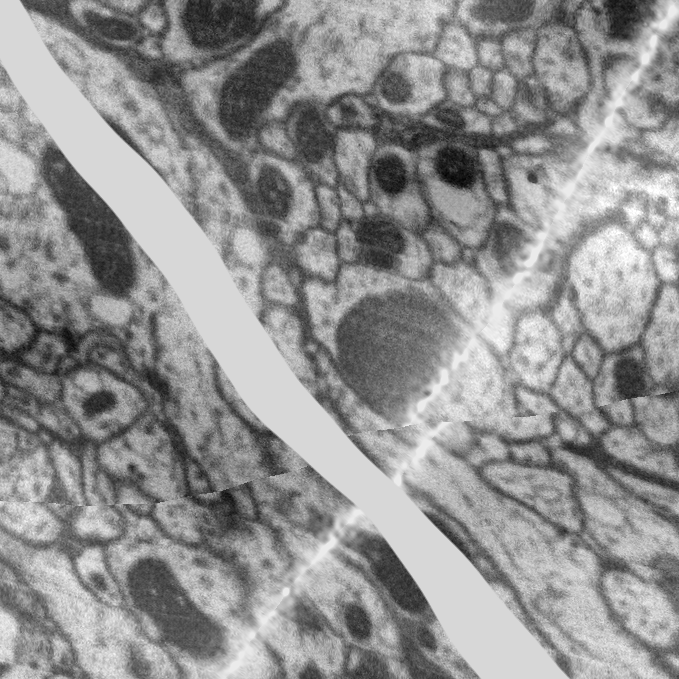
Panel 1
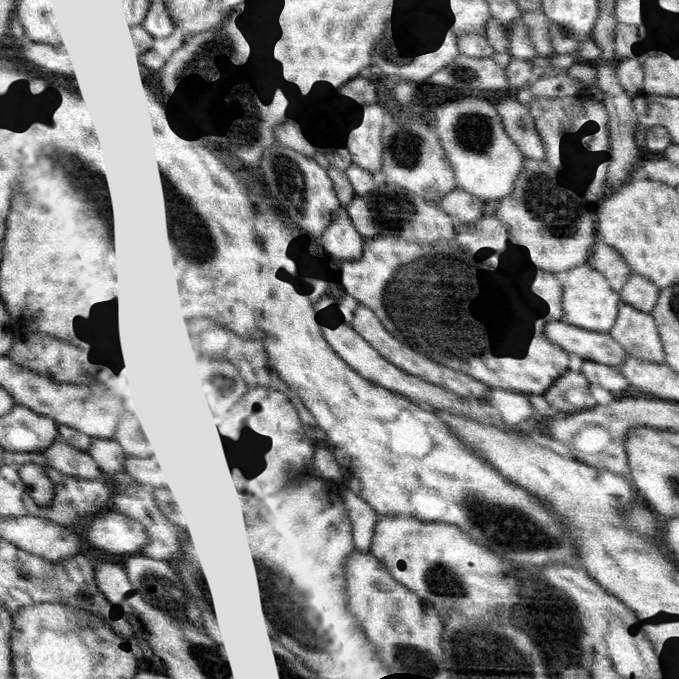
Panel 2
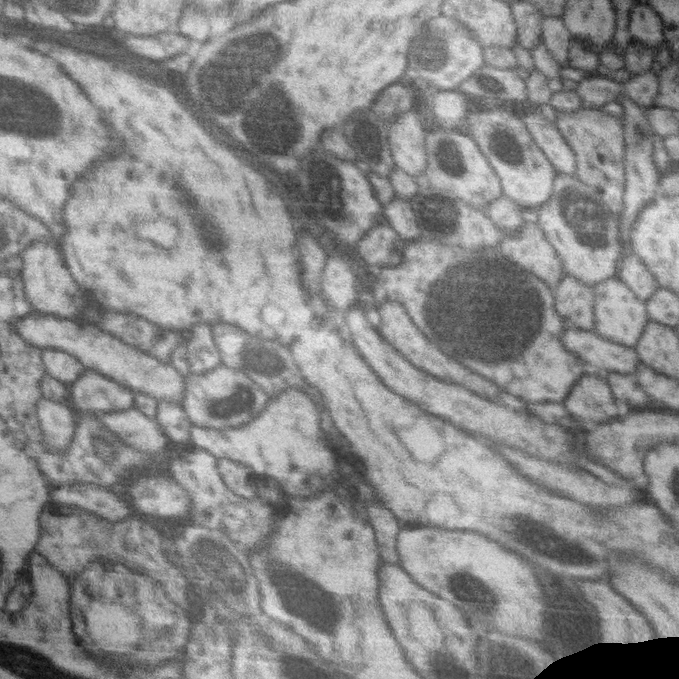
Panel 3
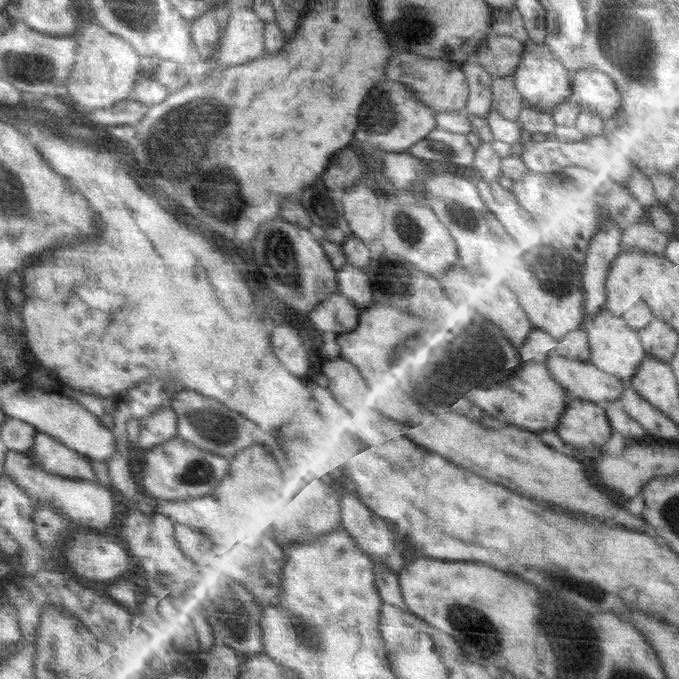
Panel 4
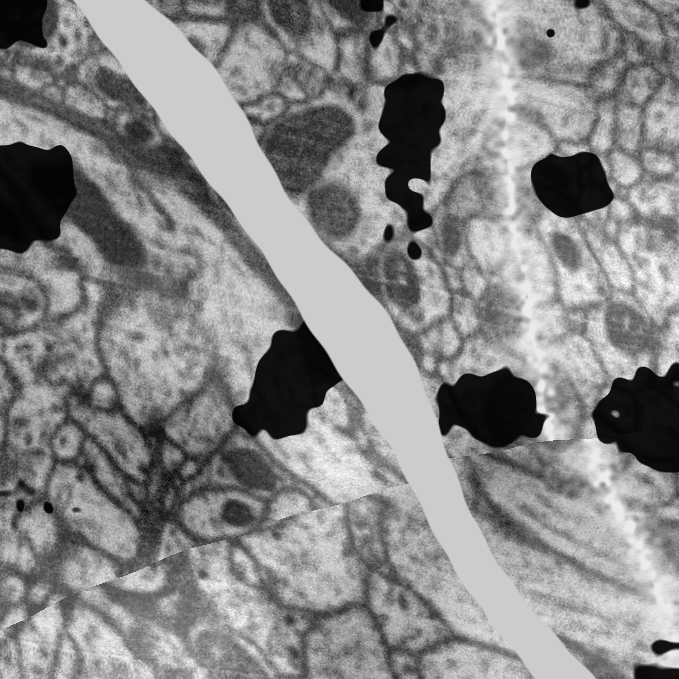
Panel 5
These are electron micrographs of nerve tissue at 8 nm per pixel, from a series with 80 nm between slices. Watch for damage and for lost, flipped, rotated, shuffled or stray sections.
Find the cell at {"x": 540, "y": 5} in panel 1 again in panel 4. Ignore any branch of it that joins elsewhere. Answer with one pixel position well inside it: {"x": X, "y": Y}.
{"x": 431, "y": 15}

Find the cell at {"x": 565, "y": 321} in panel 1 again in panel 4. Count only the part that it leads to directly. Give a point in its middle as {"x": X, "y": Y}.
{"x": 636, "y": 313}

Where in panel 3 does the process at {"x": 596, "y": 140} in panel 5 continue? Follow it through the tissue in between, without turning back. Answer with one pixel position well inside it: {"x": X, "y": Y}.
{"x": 528, "y": 18}

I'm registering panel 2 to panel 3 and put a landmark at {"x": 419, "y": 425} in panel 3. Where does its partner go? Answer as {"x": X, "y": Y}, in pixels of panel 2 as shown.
{"x": 403, "y": 417}

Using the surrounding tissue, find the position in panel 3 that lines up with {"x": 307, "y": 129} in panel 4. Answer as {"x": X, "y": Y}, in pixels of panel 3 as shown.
{"x": 358, "y": 66}

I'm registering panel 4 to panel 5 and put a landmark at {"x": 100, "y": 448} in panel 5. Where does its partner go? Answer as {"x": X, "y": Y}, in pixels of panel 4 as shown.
{"x": 54, "y": 435}

